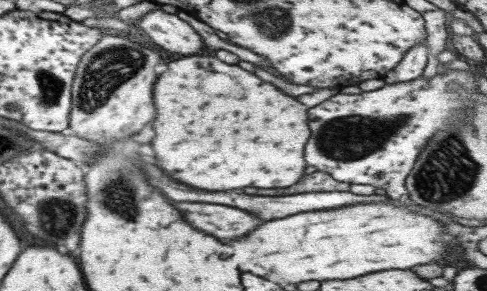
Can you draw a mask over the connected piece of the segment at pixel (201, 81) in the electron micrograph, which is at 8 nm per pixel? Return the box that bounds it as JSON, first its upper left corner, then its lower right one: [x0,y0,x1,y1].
[151,55,309,191]

